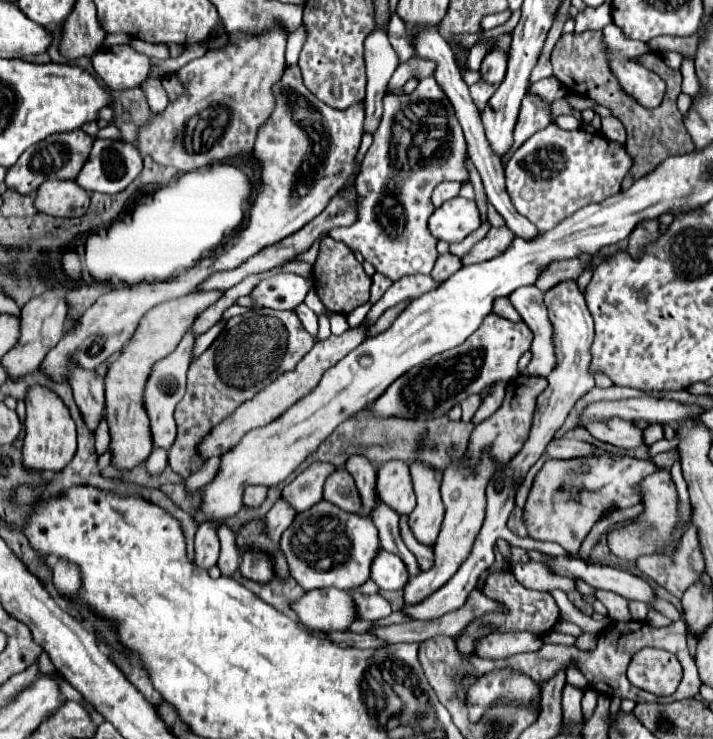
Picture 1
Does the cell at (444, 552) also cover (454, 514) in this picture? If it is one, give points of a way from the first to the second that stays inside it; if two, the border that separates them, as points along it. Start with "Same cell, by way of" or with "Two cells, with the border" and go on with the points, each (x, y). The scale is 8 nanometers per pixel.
Same cell, by way of (448, 533)

